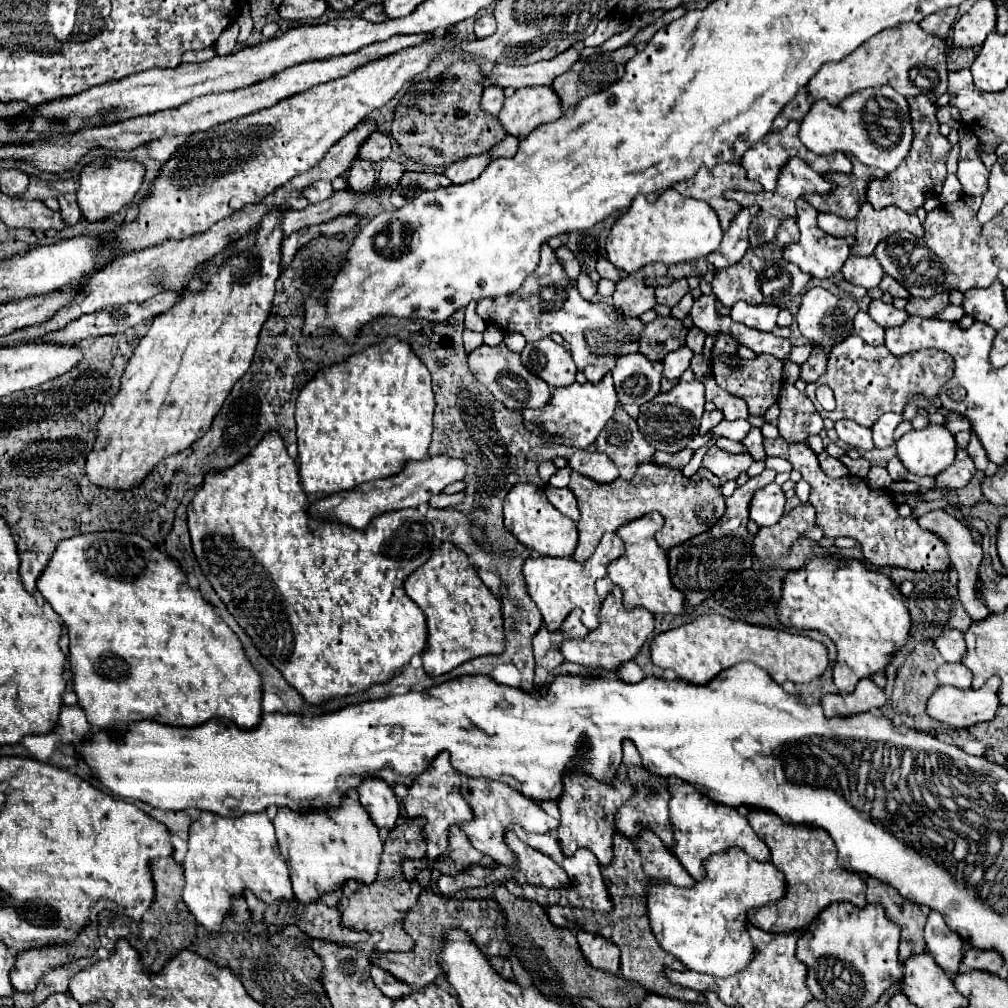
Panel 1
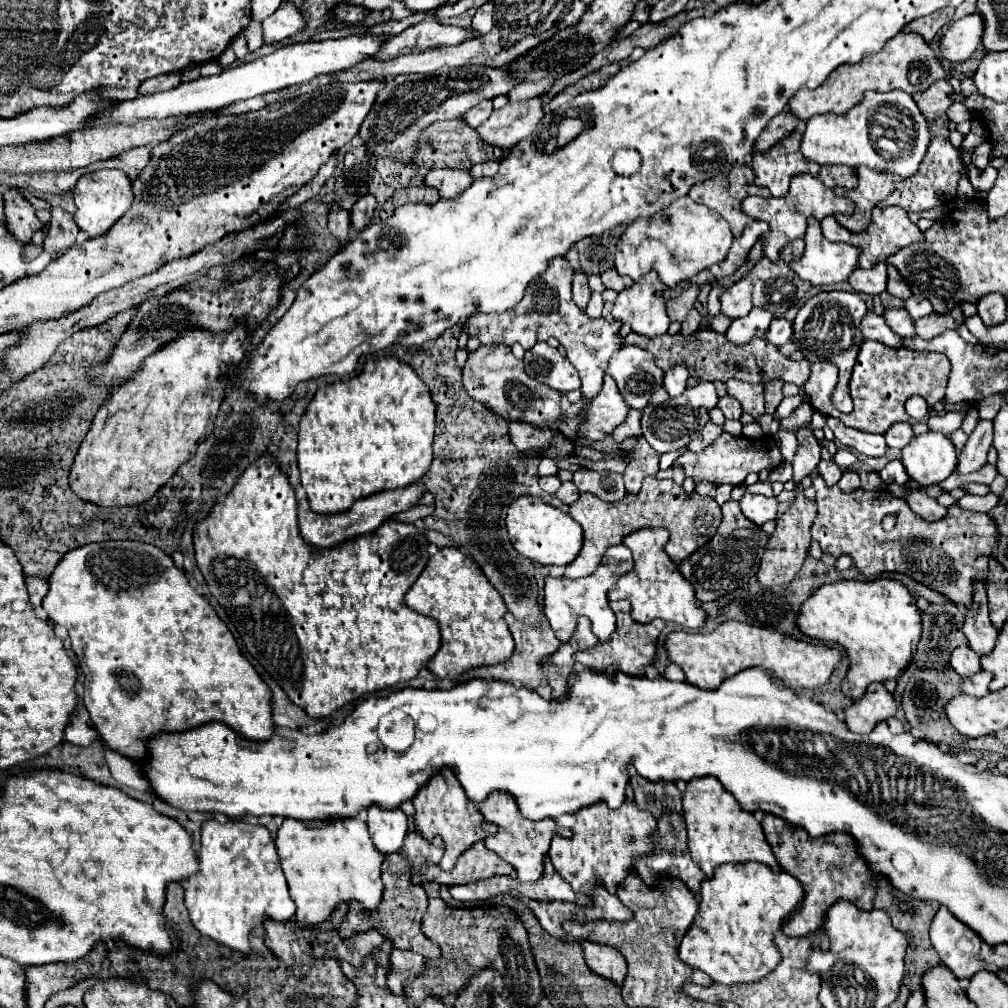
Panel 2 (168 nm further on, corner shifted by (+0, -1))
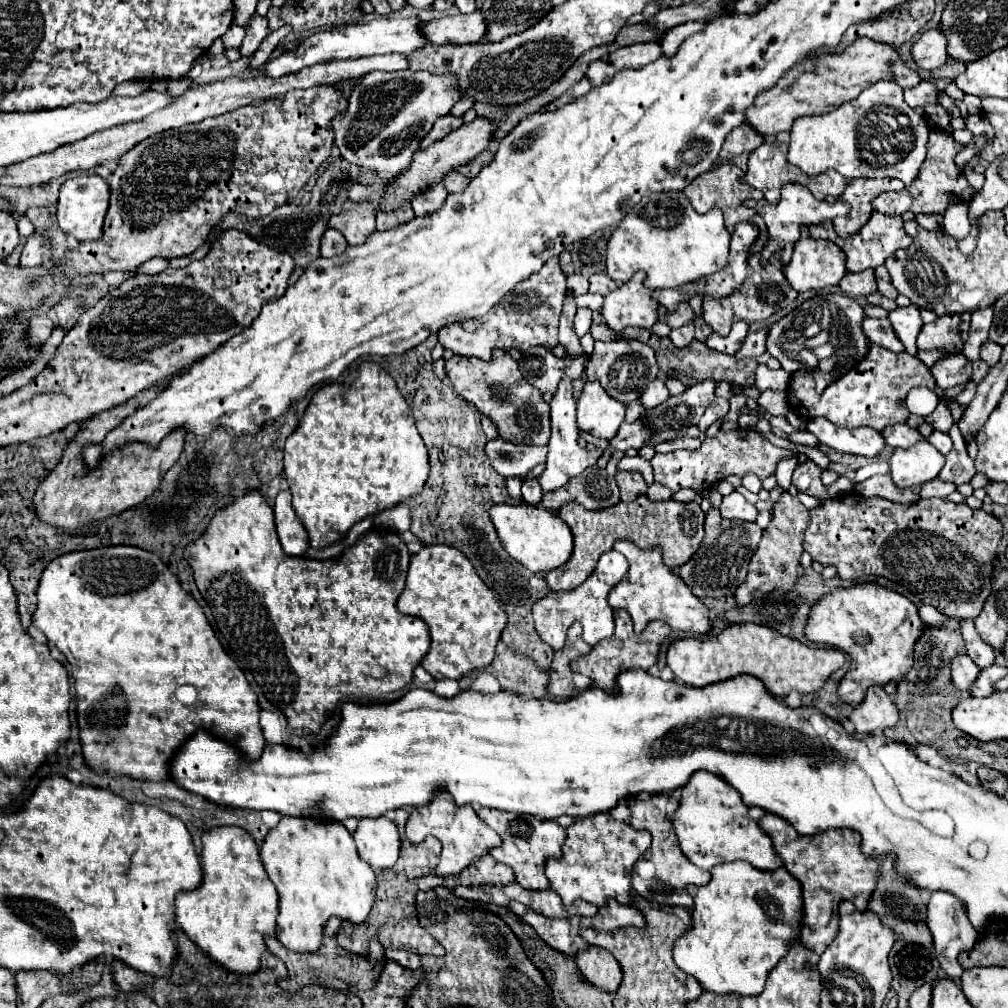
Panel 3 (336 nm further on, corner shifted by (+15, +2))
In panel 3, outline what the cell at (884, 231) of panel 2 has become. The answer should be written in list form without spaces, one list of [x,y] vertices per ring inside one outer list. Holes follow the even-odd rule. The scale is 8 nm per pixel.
[[[873,212],[871,220],[853,236],[847,236],[847,238],[841,238],[835,234],[833,230],[833,224],[831,222],[823,222],[823,224],[817,224],[817,226],[811,226],[809,228],[811,236],[813,238],[827,238],[831,242],[835,242],[839,248],[843,248],[845,256],[847,256],[847,270],[849,272],[863,272],[867,268],[877,268],[881,264],[885,264],[885,260],[899,248],[909,248],[909,244],[913,242],[905,230],[903,230],[903,220],[899,216],[885,216],[881,212]]]

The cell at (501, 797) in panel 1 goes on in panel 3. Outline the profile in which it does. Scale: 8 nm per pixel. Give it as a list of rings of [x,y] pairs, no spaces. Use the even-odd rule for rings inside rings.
[[[479,808],[479,818],[491,826],[501,838],[503,844],[491,850],[491,856],[515,870],[517,882],[527,890],[547,890],[549,880],[545,876],[545,864],[551,858],[563,856],[563,842],[565,842],[565,828],[561,828],[555,820],[539,820],[535,816],[517,816],[515,812],[493,812],[493,808]]]

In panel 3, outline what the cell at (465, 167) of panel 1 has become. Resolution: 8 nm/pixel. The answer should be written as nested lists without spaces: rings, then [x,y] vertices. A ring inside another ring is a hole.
[[[443,182],[435,184],[429,192],[421,192],[411,202],[411,206],[415,210],[415,216],[429,216],[429,214],[437,212],[441,208],[441,204],[445,202],[445,198],[447,198],[447,190],[445,190]]]

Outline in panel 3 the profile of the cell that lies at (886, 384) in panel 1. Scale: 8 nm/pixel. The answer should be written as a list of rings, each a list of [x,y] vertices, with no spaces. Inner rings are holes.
[[[871,344],[867,358],[859,362],[853,370],[849,370],[845,376],[829,384],[829,388],[825,388],[823,394],[815,392],[815,384],[809,372],[793,372],[787,392],[787,404],[803,420],[823,416],[841,428],[871,426],[875,430],[883,430],[885,426],[903,424],[909,420],[909,410],[905,408],[905,394],[915,386],[935,388],[935,378],[931,370],[925,368],[925,364],[921,364],[921,360],[907,352],[895,354],[887,348]]]

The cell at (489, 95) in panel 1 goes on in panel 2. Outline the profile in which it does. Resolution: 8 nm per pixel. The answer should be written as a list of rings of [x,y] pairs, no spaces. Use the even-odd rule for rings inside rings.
[[[486,99],[484,103],[478,103],[478,105],[472,107],[470,111],[466,111],[466,113],[464,113],[464,119],[466,119],[466,123],[468,123],[470,127],[478,127],[480,123],[484,123],[484,121],[490,117],[492,109],[494,109],[492,99]]]

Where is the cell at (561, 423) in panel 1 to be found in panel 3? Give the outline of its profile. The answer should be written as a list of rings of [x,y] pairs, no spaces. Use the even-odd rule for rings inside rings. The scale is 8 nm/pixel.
[[[587,382],[577,404],[577,424],[581,432],[611,440],[625,420],[625,404],[613,400],[599,382]]]

